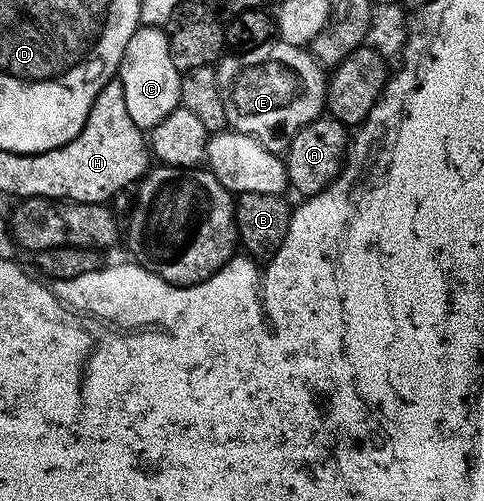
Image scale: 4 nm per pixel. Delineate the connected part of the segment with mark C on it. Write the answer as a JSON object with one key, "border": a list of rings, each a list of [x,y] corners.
{"border":[[[139,26],[132,38],[128,38],[116,77],[124,86],[124,103],[128,105],[128,114],[132,114],[132,122],[136,122],[138,128],[155,128],[172,114],[174,108],[179,107],[182,77],[176,62],[172,62],[169,35],[158,26]]]}

